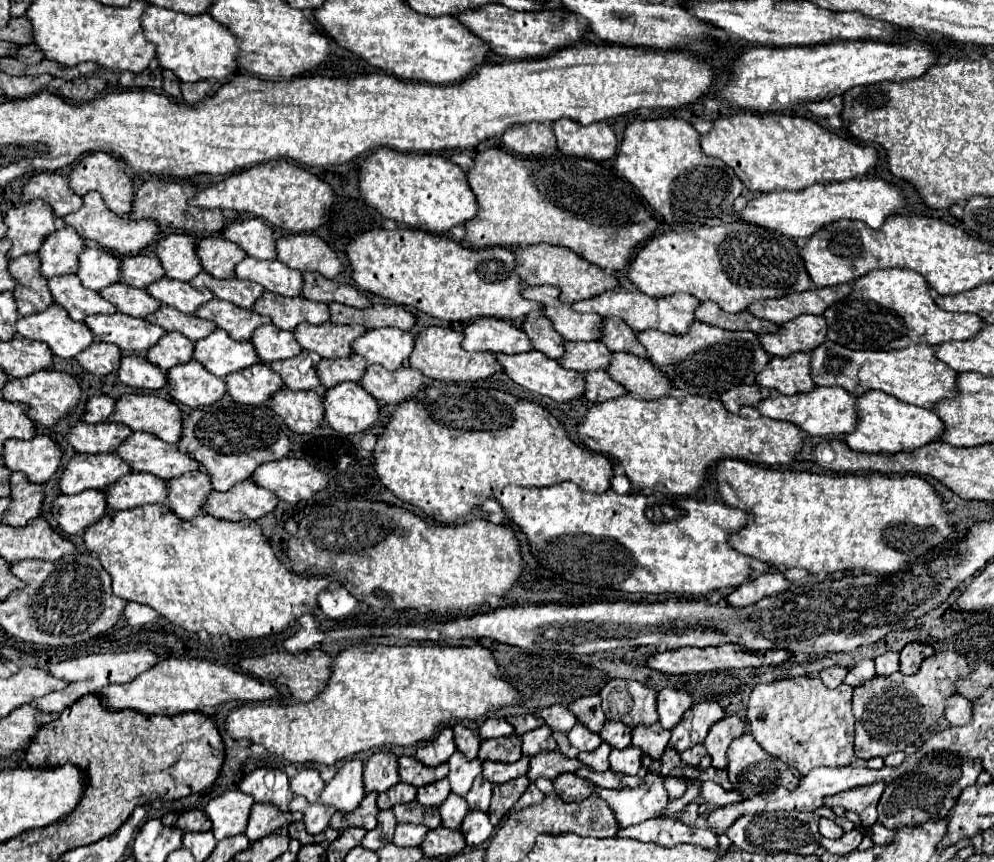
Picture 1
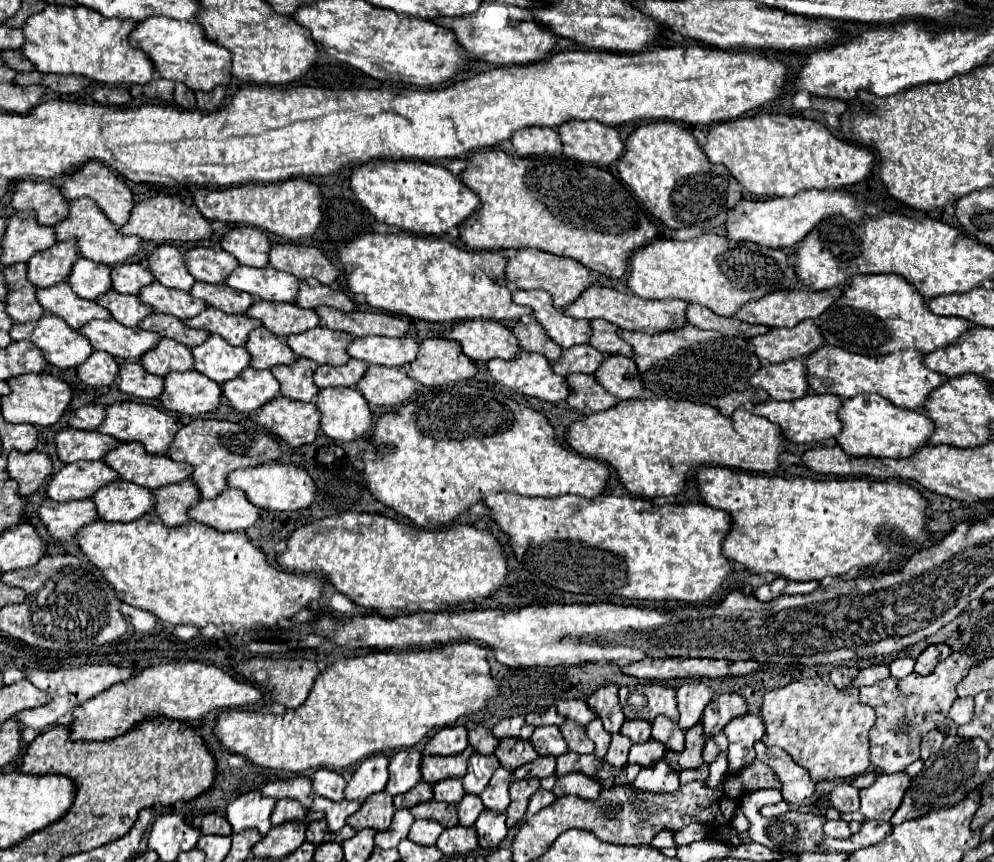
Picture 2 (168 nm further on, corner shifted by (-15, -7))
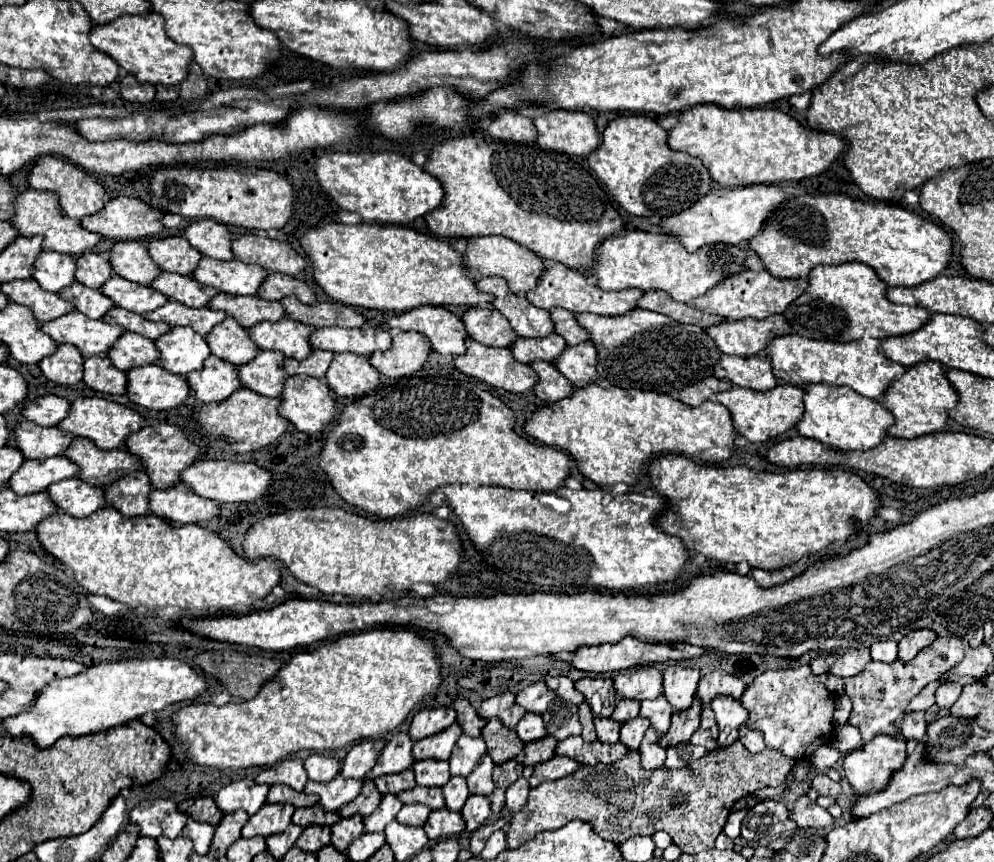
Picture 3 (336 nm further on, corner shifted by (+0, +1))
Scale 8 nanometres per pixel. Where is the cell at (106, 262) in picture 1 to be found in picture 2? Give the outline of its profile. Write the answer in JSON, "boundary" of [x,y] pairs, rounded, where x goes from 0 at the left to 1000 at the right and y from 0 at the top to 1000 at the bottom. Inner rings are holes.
{"boundary":[[[78,299],[68,318],[68,329],[78,343],[87,348],[95,348],[97,343],[113,336],[109,325],[109,313],[111,309],[97,306],[87,299]]]}

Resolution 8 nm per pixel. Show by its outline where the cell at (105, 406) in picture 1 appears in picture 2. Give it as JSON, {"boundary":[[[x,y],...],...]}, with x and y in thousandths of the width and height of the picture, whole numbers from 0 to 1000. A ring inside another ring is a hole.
{"boundary":[[[80,471],[78,476],[72,476],[68,483],[68,494],[76,499],[97,499],[101,490],[105,487],[105,471]]]}

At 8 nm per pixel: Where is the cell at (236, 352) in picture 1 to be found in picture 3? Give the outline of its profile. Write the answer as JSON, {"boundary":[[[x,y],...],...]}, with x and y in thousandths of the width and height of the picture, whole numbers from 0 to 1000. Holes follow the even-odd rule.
{"boundary":[[[172,381],[172,385],[156,394],[162,415],[160,422],[174,434],[190,434],[198,427],[204,427],[210,415],[210,399],[206,390],[194,385],[194,381]]]}

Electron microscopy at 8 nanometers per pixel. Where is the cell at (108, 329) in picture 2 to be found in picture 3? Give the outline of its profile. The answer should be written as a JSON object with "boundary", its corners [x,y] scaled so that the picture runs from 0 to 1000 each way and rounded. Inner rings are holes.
{"boundary":[[[77,360],[45,374],[41,383],[59,399],[67,397],[77,401],[84,413],[108,411],[114,397],[120,394],[120,390],[126,385],[124,381],[118,381],[118,376],[110,376],[106,371],[90,371]]]}

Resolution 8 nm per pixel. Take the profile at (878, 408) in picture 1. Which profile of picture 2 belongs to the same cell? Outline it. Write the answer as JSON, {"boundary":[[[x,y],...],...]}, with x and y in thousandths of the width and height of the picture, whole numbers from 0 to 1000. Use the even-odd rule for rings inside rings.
{"boundary":[[[863,457],[847,464],[843,485],[847,499],[841,506],[841,513],[853,529],[911,531],[934,515],[934,506],[938,506],[938,487],[934,487],[934,483],[924,476],[907,476],[883,457]]]}

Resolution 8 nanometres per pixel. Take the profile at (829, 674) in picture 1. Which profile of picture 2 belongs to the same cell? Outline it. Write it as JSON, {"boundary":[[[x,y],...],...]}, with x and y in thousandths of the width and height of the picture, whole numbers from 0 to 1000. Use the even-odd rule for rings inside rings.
{"boundary":[[[839,775],[835,780],[835,789],[839,791],[841,798],[851,798],[853,794],[857,794],[861,782],[863,782],[863,775]]]}

